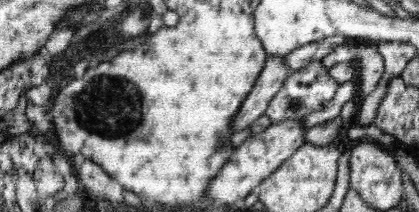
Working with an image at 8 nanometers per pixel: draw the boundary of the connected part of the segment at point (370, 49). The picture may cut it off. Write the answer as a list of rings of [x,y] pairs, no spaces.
[[[355,40],[355,42],[342,44],[332,53],[321,58],[321,61],[328,69],[340,62],[354,64],[358,105],[369,92],[375,89],[385,71],[385,62],[376,44],[367,41]]]

